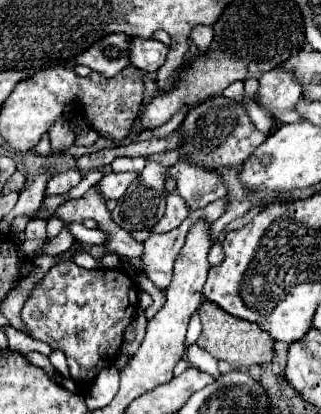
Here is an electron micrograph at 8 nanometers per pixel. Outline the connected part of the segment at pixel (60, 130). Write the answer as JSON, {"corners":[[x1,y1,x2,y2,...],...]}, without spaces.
{"corners":[[63,118,55,120,55,124,49,130,49,138,51,138,51,146,55,150,65,150,75,142,75,134,71,132,71,128,67,126,67,122]]}

